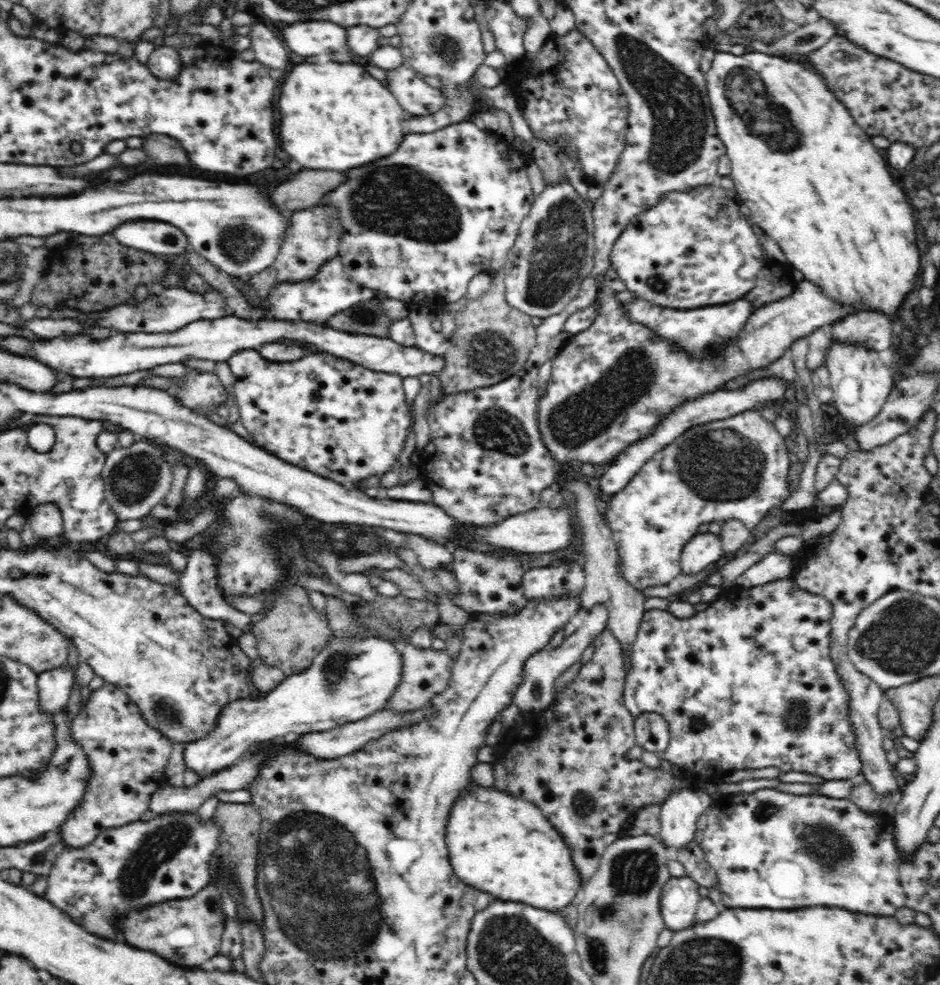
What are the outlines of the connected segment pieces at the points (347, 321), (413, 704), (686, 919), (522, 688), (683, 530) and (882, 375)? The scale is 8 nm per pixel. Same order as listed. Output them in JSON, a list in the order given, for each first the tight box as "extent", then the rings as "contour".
[{"extent":[326,299,393,338],"contour":[[[372,299],[335,314],[326,326],[349,334],[366,334],[383,338],[389,337],[392,324],[393,321],[382,312],[381,304]]]},{"extent":[385,636,454,714],"contour":[[[410,636],[402,640],[398,649],[403,662],[401,681],[394,689],[394,694],[389,698],[385,708],[404,714],[404,712],[414,712],[414,710],[424,708],[449,685],[454,661],[445,650],[434,650],[431,647],[414,648],[411,645]]]},{"extent":[660,877,701,930],"contour":[[[672,877],[662,888],[660,910],[666,928],[682,930],[695,922],[697,908],[701,900],[699,885],[690,877]]]},{"extent":[512,604,608,712],"contour":[[[596,604],[592,608],[586,609],[586,616],[582,625],[577,630],[566,637],[560,646],[555,649],[544,648],[532,654],[526,662],[524,662],[524,678],[522,682],[518,684],[516,692],[514,692],[514,700],[512,703],[518,706],[522,712],[540,711],[550,706],[553,700],[554,683],[556,678],[564,672],[567,668],[570,668],[574,662],[581,659],[583,653],[590,644],[593,644],[598,638],[598,634],[602,634],[604,629],[607,628],[608,611],[604,604]]]},{"extent":[606,409,790,591],"contour":[[[751,409],[730,418],[692,426],[658,450],[607,505],[606,521],[616,543],[624,579],[639,591],[674,580],[681,573],[682,550],[690,538],[698,534],[700,524],[720,527],[722,522],[735,518],[749,531],[754,530],[772,508],[778,508],[790,498],[786,479],[790,458],[784,440],[773,422]]]},{"extent":[825,343,897,427],"contour":[[[832,343],[826,353],[825,366],[830,373],[832,403],[844,422],[856,427],[865,425],[882,411],[892,386],[897,381],[895,373],[880,360],[876,350],[866,349],[854,343]]]}]

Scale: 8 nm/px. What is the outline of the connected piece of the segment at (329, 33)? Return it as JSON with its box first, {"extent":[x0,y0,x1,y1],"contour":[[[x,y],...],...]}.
{"extent":[282,22,346,56],"contour":[[[298,22],[282,30],[282,40],[298,56],[318,56],[340,50],[346,32],[346,27],[333,22]]]}

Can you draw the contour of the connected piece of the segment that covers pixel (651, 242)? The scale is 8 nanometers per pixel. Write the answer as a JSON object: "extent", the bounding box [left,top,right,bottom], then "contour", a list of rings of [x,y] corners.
{"extent":[610,184,767,310],"contour":[[[719,184],[669,192],[656,206],[637,214],[626,225],[611,249],[610,263],[628,291],[658,307],[690,310],[732,303],[754,289],[767,257],[751,225],[752,219],[743,203]]]}

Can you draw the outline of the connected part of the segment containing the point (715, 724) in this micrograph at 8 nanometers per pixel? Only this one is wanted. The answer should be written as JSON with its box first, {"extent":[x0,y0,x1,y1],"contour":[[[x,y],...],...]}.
{"extent":[625,579,862,783],"contour":[[[778,579],[750,588],[738,585],[723,590],[718,600],[709,604],[704,611],[698,611],[693,617],[678,618],[668,610],[651,609],[645,611],[640,626],[631,644],[629,669],[625,678],[625,707],[636,719],[640,714],[654,712],[667,720],[670,733],[670,743],[662,758],[670,765],[676,765],[682,771],[680,776],[686,778],[686,773],[696,776],[704,783],[719,781],[726,774],[735,770],[760,770],[775,766],[782,773],[801,772],[830,780],[856,780],[861,778],[862,762],[852,725],[848,716],[849,696],[839,681],[839,676],[831,657],[830,631],[833,608],[828,598],[821,594],[812,594],[802,590],[792,579]]]}

